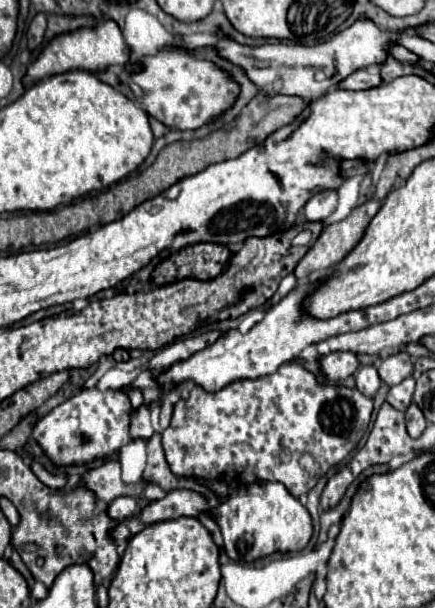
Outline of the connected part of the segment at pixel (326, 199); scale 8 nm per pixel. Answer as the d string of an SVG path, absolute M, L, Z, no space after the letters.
M325 190L315 194L315 198L311 198L311 202L307 202L305 206L305 218L309 222L321 222L327 216L331 216L337 208L337 192L333 190Z

